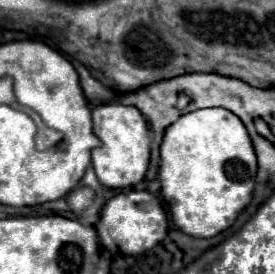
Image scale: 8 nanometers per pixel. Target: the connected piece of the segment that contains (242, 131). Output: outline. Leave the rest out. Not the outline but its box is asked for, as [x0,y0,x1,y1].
[159,108,257,238]

